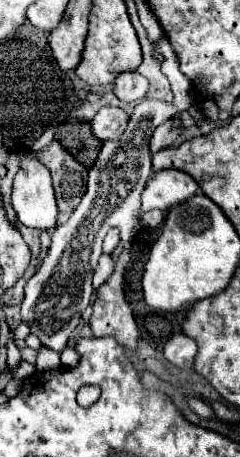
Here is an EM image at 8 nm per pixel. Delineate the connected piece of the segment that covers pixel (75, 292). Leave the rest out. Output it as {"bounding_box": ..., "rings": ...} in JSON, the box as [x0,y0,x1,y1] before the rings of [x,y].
{"bounding_box":[21,100,183,350],"rings":[[[141,100],[129,118],[123,138],[103,142],[97,162],[89,168],[89,186],[83,194],[83,200],[73,210],[71,218],[53,230],[51,248],[39,270],[25,286],[21,320],[31,328],[31,332],[41,340],[43,346],[63,350],[69,342],[69,336],[81,322],[81,314],[91,300],[91,278],[97,260],[103,254],[101,244],[107,230],[111,226],[117,226],[121,230],[121,240],[131,240],[135,236],[139,228],[135,212],[139,208],[141,190],[153,174],[149,138],[161,122],[177,116],[179,112],[183,112],[181,104]]]}

